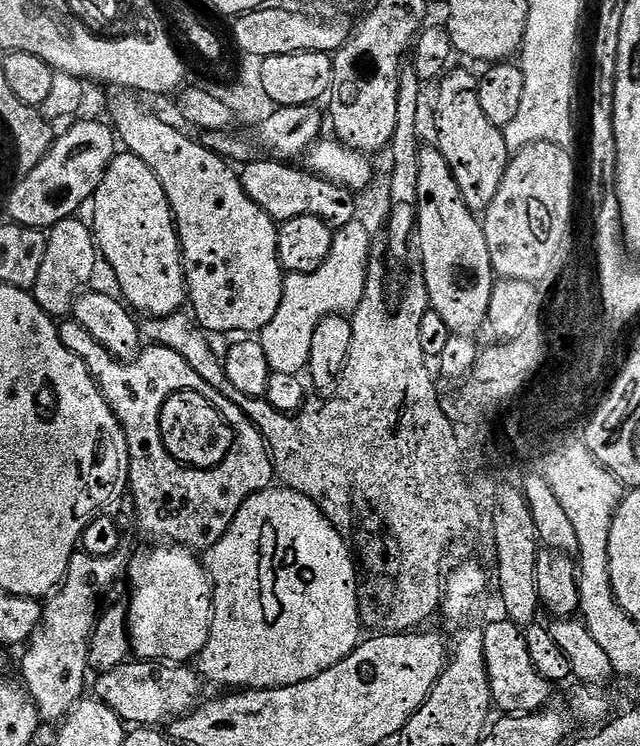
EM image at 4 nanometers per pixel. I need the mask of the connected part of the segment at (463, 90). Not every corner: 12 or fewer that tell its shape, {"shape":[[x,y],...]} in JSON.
{"shape":[[453,67],[436,88],[436,140],[472,212],[494,202],[510,151]]}

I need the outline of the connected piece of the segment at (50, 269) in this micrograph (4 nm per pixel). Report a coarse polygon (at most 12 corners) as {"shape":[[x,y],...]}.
{"shape":[[80,218],[58,222],[30,291],[43,312],[71,313],[91,285],[98,245]]}

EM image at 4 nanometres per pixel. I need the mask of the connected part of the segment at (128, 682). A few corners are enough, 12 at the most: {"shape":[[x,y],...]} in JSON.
{"shape":[[125,662],[95,699],[128,726],[197,707],[202,680],[171,662]]}

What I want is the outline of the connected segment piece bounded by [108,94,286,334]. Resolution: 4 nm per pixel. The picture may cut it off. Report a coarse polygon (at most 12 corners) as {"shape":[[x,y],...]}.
{"shape":[[132,94],[108,104],[176,219],[212,332],[282,306],[277,221],[233,165]]}

